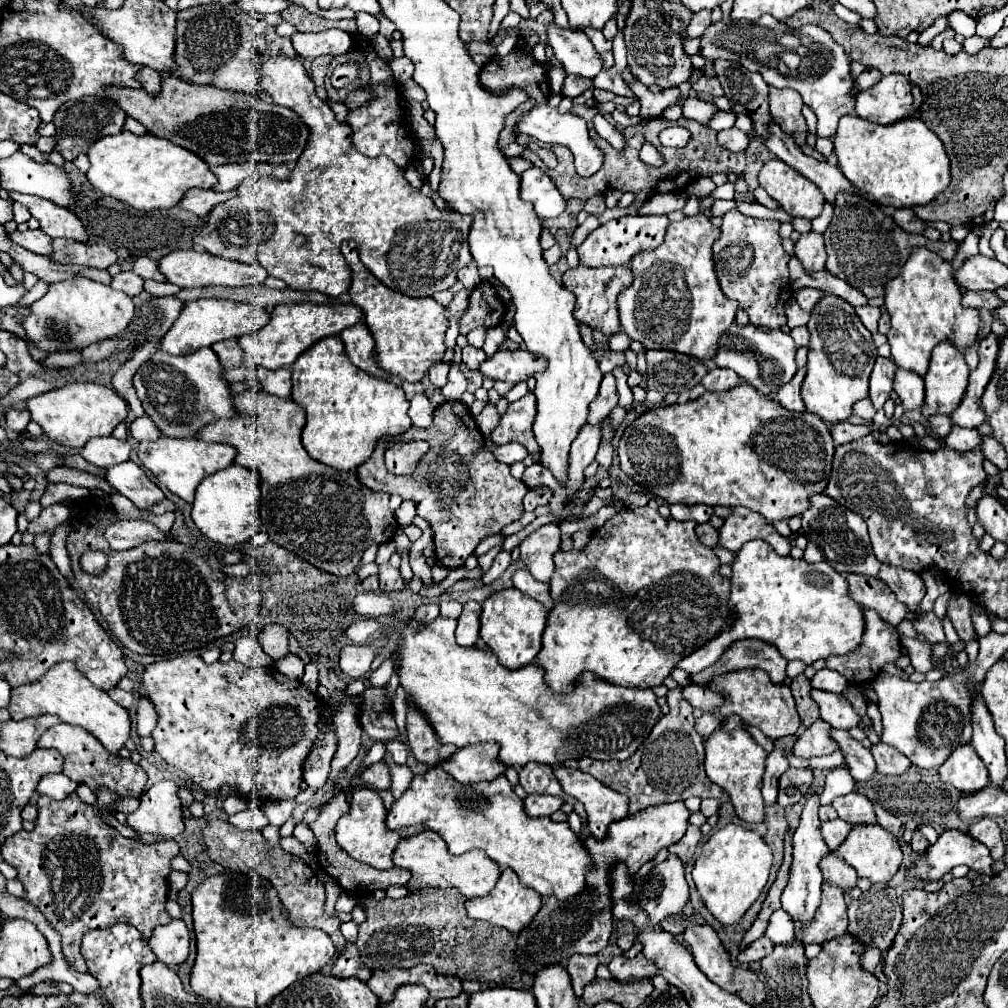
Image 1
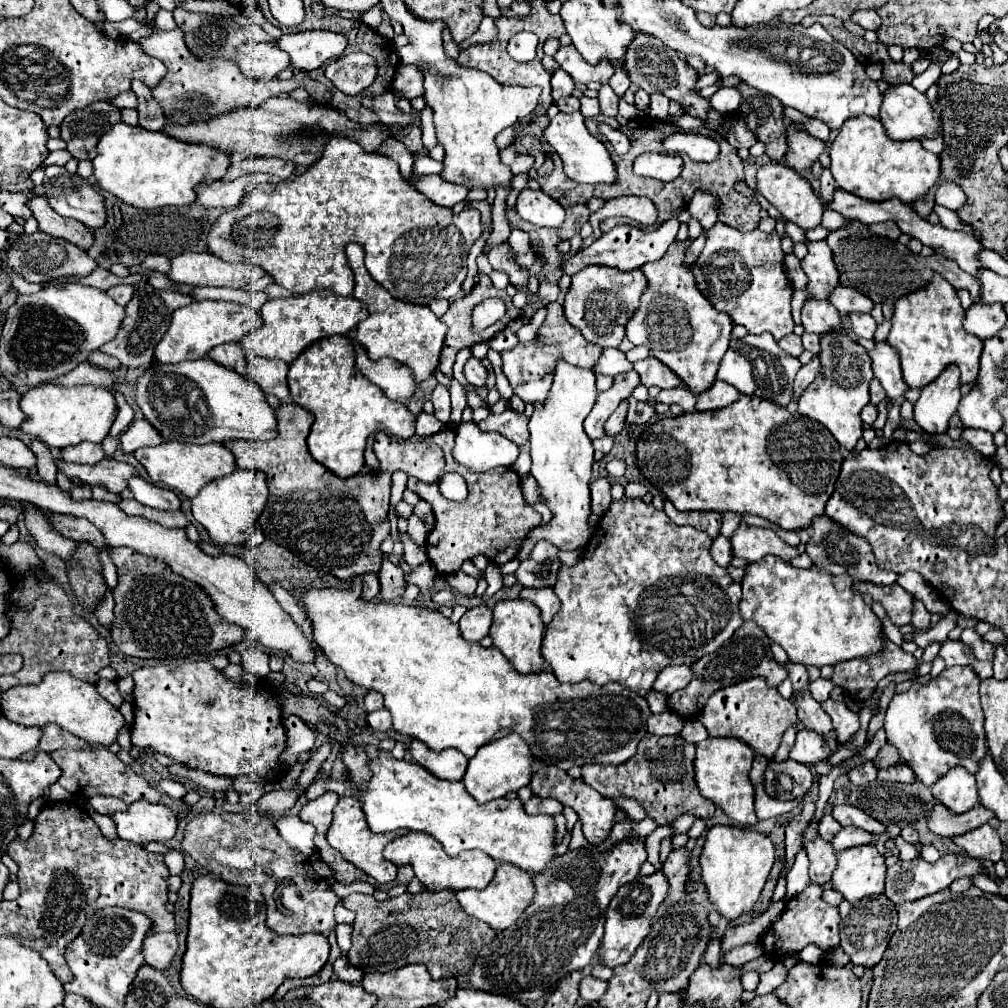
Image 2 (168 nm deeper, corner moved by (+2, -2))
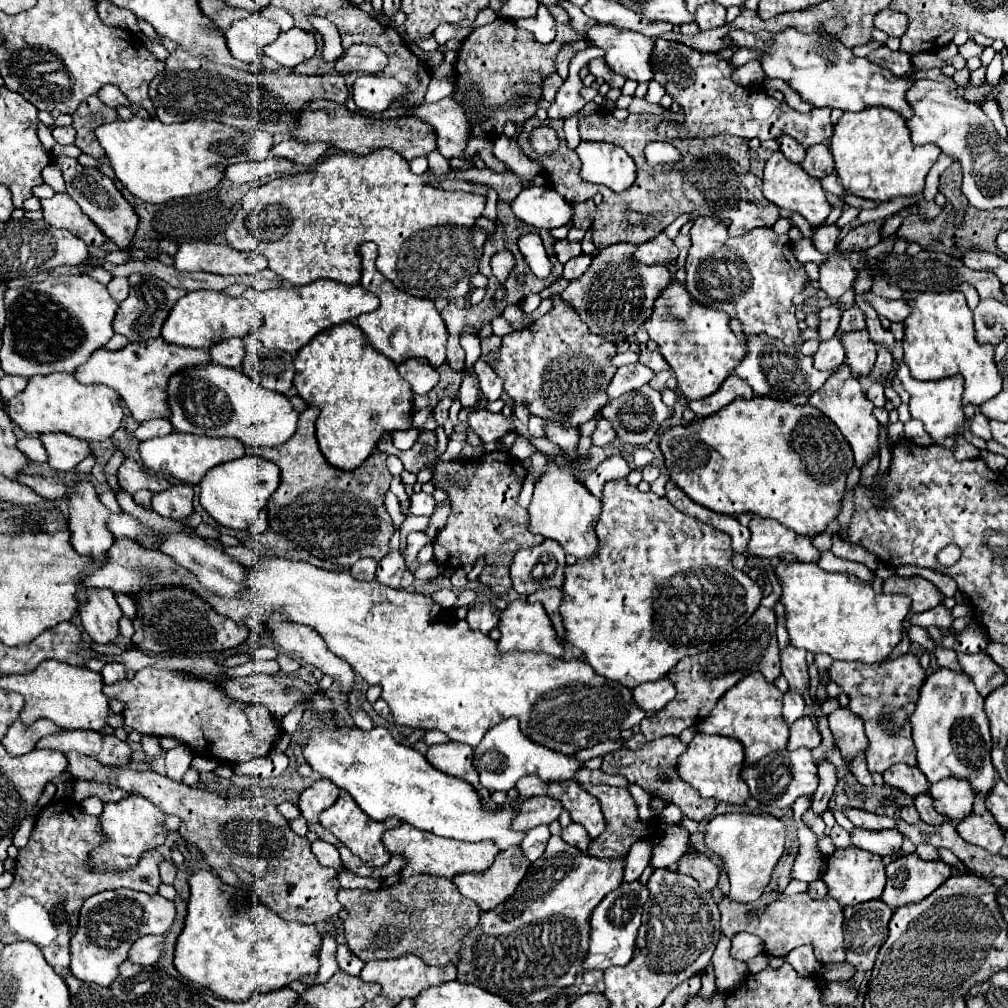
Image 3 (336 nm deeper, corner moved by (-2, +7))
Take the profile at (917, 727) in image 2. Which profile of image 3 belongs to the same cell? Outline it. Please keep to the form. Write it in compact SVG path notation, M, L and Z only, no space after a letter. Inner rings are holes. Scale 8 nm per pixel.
M941 667L927 677L919 693L915 713L911 715L911 725L917 747L917 767L929 783L941 781L941 777L957 777L969 781L975 795L981 795L983 799L993 791L997 779L989 755L989 721L983 713L983 699L977 695L967 675Z

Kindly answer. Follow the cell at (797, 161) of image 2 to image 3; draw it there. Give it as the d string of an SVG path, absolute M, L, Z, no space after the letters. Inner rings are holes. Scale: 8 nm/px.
M823 143L809 147L807 157L803 161L803 169L815 179L823 179L823 177L835 173L835 165L833 165L833 157L831 157L829 149Z

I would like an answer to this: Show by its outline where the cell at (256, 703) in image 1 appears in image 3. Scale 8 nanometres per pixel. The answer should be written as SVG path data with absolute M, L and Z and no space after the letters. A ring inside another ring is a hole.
M145 667L135 677L103 685L107 699L123 703L123 717L129 729L143 735L175 737L199 757L215 759L217 763L245 763L255 757L263 757L271 751L279 737L279 727L261 705L237 703L225 699L225 693L217 683L191 679L179 671L159 671Z

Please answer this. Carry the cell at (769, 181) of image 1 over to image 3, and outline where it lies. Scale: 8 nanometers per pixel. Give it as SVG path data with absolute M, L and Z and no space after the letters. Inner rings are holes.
M781 151L773 153L769 157L769 161L767 161L767 165L765 165L763 195L773 205L803 215L813 227L819 227L827 219L827 215L831 213L831 205L829 205L829 201L825 197L825 191L821 187L821 181L819 179L809 179L809 175L805 175L803 167L799 163L789 161Z

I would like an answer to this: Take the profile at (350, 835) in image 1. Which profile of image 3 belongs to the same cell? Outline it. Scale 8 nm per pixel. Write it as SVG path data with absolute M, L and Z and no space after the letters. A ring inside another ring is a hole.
M343 791L339 793L339 799L327 809L327 811L321 811L319 815L319 823L329 829L353 855L357 855L365 865L369 867L379 867L383 863L387 863L391 859L391 853L383 847L381 843L381 835L391 829L391 827L397 827L401 821L397 817L389 817L389 819L383 819L383 821L375 821L375 819L369 819L369 815L365 815L357 803L353 803L353 797L351 795L345 795Z

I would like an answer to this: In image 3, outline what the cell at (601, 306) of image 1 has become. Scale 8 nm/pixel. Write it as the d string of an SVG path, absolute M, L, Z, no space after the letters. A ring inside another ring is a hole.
M615 243L599 249L593 255L593 261L585 275L571 281L569 287L561 293L563 301L571 303L577 309L581 321L587 323L593 333L609 341L625 341L627 337L633 337L637 329L649 319L655 299L671 283L667 267L639 263L635 261L633 253L633 243Z

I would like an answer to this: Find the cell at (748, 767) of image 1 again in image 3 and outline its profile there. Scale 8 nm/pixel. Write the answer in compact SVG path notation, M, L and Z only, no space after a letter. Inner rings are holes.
M697 733L693 741L687 745L685 753L677 759L677 773L681 775L683 781L693 785L693 789L697 789L701 797L741 805L749 799L749 789L745 787L739 775L743 769L743 757L745 753L741 743L737 743L737 739L729 739L723 735Z

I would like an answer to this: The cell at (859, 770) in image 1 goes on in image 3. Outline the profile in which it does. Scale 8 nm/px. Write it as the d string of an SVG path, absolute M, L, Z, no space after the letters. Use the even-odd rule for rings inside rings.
M787 645L781 649L781 673L789 681L789 689L803 693L809 689L809 671L805 663L805 651L795 649L793 645Z

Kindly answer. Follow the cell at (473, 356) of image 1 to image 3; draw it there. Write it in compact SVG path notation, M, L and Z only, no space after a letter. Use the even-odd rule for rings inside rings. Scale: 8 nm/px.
M483 357L475 363L475 373L479 377L479 383L481 383L481 393L487 401L497 401L503 393L503 379L491 371L491 367L483 361Z

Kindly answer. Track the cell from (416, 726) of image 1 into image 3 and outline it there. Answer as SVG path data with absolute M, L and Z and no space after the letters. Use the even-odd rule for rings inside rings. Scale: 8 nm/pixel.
M445 743L445 745L431 745L427 751L427 761L439 769L445 775L463 779L465 783L473 785L473 789L479 793L481 803L485 807L485 811L495 813L499 809L499 805L495 805L489 797L489 791L485 791L479 783L477 771L473 767L473 749L469 745L461 745L461 743Z

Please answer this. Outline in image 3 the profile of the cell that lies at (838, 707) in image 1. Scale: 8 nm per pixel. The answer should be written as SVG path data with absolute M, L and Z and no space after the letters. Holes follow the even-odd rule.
M839 707L829 715L829 729L833 733L835 745L841 751L843 765L849 769L849 763L859 755L865 753L869 747L869 741L865 737L865 729L861 727L861 719L857 715L849 715L845 707ZM849 745L849 747L845 747Z

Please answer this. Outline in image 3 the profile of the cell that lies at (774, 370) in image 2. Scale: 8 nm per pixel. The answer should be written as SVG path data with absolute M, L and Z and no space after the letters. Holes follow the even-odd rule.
M753 335L747 343L749 351L741 365L735 369L735 375L745 379L757 397L773 397L779 401L789 401L795 405L805 405L809 397L823 387L823 383L835 371L815 371L813 359L805 357L799 347L783 345L779 339L769 339L765 335Z

